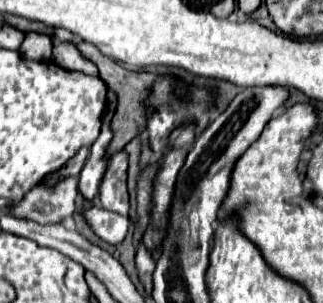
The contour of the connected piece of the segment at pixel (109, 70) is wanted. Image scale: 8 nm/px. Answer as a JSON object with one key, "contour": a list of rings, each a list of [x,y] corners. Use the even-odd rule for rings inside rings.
{"contour":[[[75,41],[75,45],[83,53],[83,57],[87,57],[89,61],[95,61],[95,65],[99,67],[99,77],[117,95],[117,109],[115,109],[115,117],[113,117],[113,125],[111,125],[115,129],[115,141],[111,141],[111,151],[113,153],[121,151],[135,135],[145,131],[145,99],[147,99],[157,75],[149,73],[149,71],[127,71],[87,41]]]}

